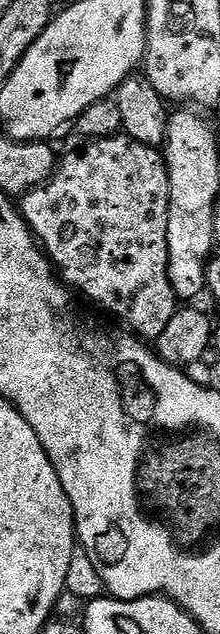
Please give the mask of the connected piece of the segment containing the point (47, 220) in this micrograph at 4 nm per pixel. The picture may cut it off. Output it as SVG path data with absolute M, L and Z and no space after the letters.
M124 133L113 135L109 139L95 139L81 146L85 147L79 148L78 151L67 152L62 159L60 156L57 163L57 173L49 182L20 196L19 210L21 216L27 221L30 229L33 230L33 236L41 244L42 251L48 255L60 282L76 292L80 298L82 295L83 298L90 299L99 310L106 311L109 315L114 315L118 319L114 320L122 328L132 331L134 335L146 341L156 341L159 333L163 333L163 329L167 329L167 324L171 322L171 317L175 317L175 313L179 309L179 300L175 289L171 285L171 277L169 276L169 174L167 173L165 156L158 148L143 145Z

